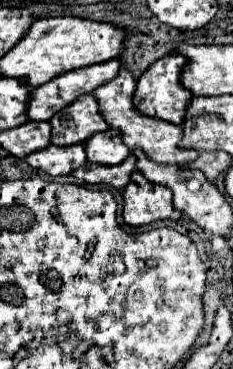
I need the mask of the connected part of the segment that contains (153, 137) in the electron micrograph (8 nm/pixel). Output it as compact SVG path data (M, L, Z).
M120 67L118 75L112 81L106 81L104 85L100 85L92 95L96 97L98 105L100 105L100 113L104 115L104 119L108 121L108 125L112 129L122 131L122 141L130 147L130 149L144 149L144 153L156 161L156 163L172 163L172 165L184 165L188 161L196 159L196 151L190 149L180 149L178 141L182 137L182 127L172 125L168 121L158 121L146 115L140 115L134 107L132 107L132 97L134 97L134 87L136 87L136 79L132 77L132 73L128 73L128 69Z

